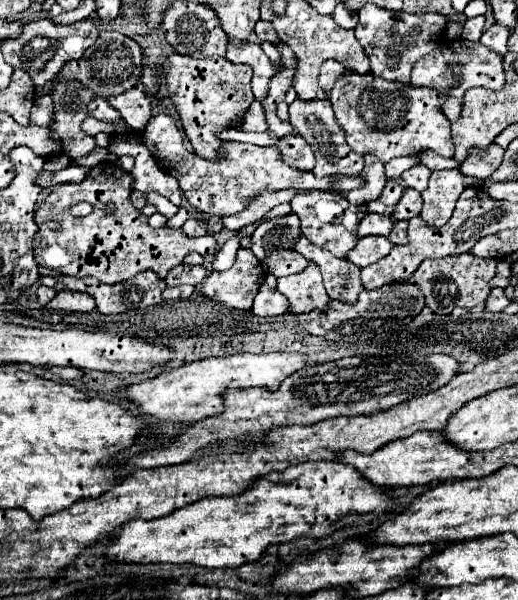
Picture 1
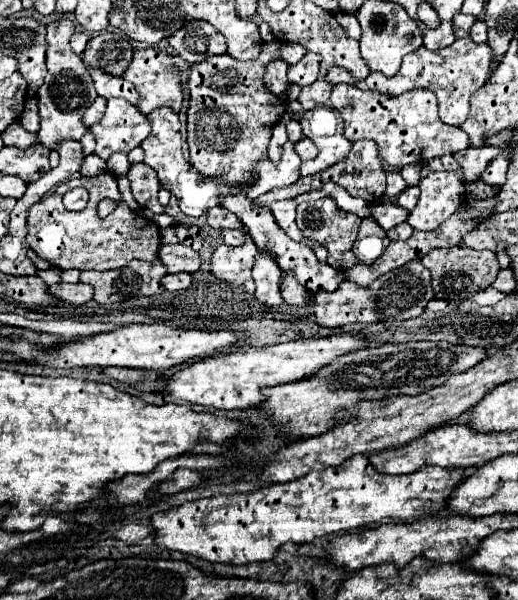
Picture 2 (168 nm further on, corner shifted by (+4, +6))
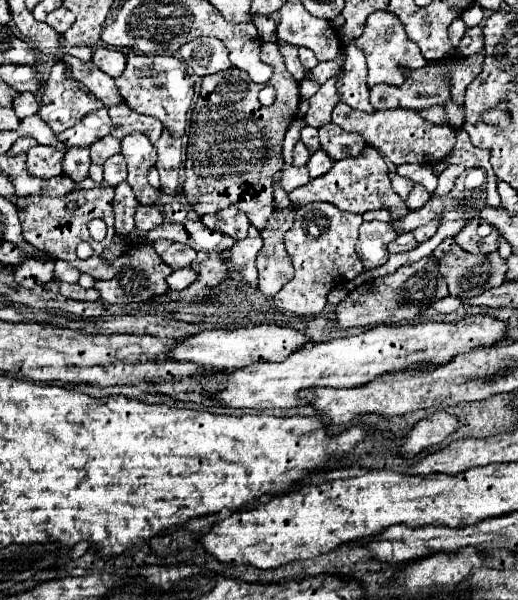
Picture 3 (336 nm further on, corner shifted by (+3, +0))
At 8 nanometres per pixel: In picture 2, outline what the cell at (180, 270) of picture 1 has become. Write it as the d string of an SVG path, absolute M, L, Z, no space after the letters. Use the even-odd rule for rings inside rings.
M176 243L176 245L162 245L158 251L162 263L166 265L168 273L196 273L200 269L200 257L190 247Z

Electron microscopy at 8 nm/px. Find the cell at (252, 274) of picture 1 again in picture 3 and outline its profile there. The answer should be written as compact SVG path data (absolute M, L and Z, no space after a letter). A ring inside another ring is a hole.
M251 227L249 235L241 241L237 241L231 247L229 265L233 271L237 271L249 287L257 287L257 271L255 271L255 255L259 247L263 245L263 239L255 227Z

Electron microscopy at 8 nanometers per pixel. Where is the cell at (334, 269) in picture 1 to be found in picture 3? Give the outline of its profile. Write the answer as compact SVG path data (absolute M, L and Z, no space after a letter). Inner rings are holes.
M279 169L275 173L275 183L273 183L273 189L275 189L275 209L289 209L291 207L291 201L287 199L287 191L283 189L281 185L281 175L283 175L283 169Z

